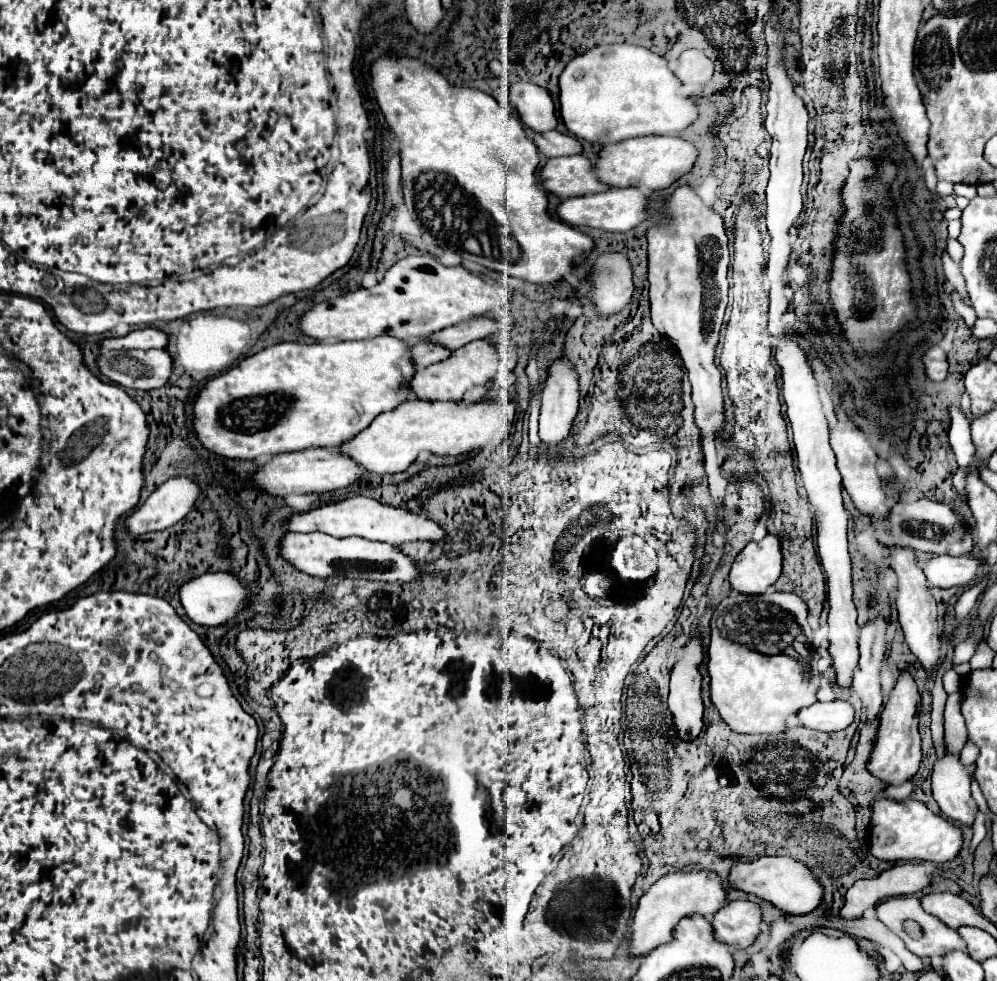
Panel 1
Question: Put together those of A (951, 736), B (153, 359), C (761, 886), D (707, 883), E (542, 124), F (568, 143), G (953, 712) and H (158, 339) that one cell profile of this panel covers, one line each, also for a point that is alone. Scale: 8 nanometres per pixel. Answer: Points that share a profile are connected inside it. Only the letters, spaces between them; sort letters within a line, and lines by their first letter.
A G
B
C
D
E
F
H

